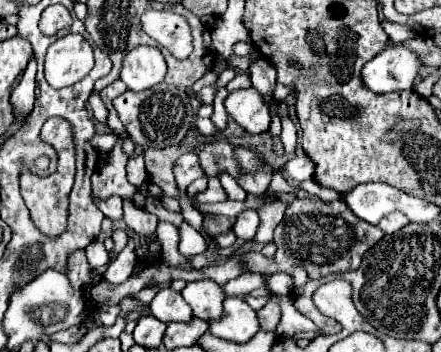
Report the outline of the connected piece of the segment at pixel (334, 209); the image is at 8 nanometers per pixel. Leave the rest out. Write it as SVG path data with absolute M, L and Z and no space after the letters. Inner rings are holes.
M294 199L286 213L284 213L284 219L278 223L278 227L274 229L274 245L276 247L284 247L292 253L296 265L304 267L308 277L310 279L322 279L326 275L344 275L352 269L358 269L360 267L360 261L362 261L362 255L372 247L376 245L380 239L384 237L382 229L376 227L376 225L368 225L366 221L360 221L342 201L322 201L322 199Z

